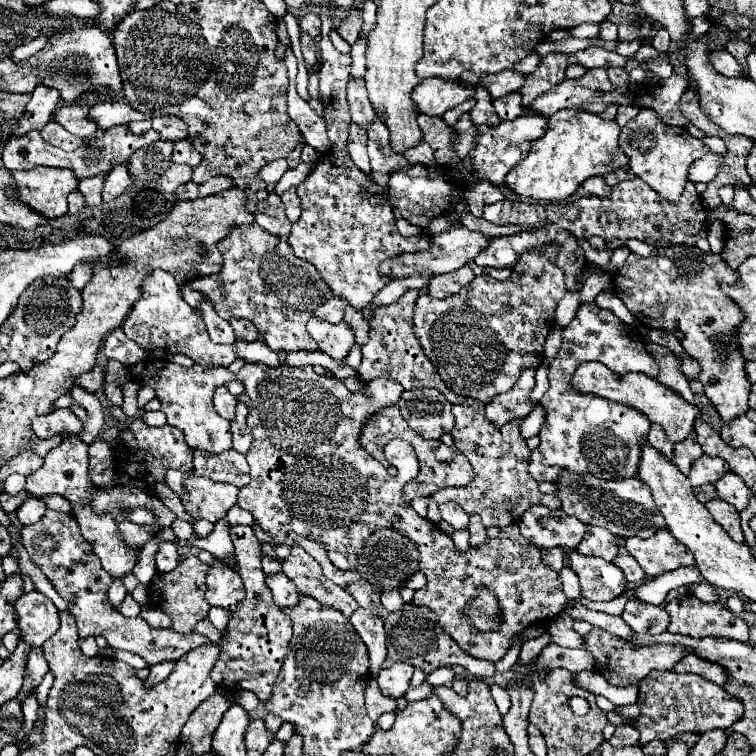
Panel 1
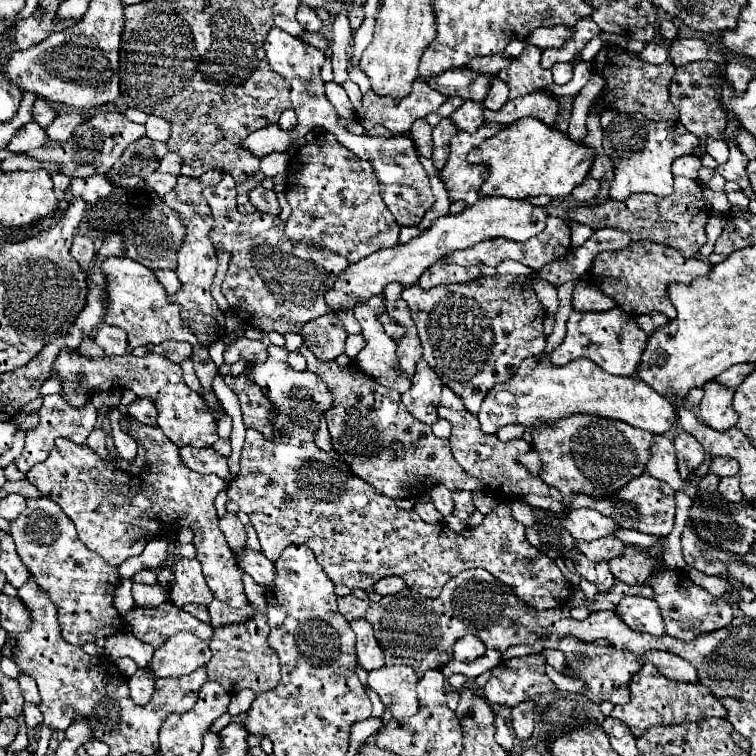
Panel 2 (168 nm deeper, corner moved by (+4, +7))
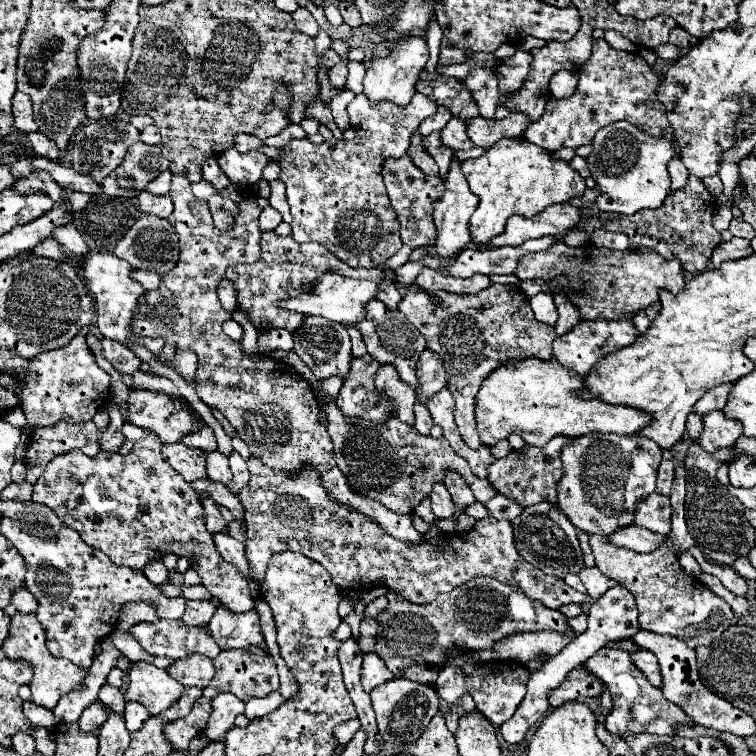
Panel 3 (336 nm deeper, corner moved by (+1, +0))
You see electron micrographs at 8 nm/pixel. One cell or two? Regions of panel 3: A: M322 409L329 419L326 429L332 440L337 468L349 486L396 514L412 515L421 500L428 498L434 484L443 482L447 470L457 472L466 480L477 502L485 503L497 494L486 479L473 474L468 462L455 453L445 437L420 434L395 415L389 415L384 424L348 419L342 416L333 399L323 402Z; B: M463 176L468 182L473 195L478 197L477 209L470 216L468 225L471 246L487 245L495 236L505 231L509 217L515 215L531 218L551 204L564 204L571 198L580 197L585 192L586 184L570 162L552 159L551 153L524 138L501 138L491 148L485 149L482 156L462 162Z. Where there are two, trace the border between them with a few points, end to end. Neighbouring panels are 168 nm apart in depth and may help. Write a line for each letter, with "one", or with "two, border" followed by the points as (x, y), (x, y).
A: one
B: one

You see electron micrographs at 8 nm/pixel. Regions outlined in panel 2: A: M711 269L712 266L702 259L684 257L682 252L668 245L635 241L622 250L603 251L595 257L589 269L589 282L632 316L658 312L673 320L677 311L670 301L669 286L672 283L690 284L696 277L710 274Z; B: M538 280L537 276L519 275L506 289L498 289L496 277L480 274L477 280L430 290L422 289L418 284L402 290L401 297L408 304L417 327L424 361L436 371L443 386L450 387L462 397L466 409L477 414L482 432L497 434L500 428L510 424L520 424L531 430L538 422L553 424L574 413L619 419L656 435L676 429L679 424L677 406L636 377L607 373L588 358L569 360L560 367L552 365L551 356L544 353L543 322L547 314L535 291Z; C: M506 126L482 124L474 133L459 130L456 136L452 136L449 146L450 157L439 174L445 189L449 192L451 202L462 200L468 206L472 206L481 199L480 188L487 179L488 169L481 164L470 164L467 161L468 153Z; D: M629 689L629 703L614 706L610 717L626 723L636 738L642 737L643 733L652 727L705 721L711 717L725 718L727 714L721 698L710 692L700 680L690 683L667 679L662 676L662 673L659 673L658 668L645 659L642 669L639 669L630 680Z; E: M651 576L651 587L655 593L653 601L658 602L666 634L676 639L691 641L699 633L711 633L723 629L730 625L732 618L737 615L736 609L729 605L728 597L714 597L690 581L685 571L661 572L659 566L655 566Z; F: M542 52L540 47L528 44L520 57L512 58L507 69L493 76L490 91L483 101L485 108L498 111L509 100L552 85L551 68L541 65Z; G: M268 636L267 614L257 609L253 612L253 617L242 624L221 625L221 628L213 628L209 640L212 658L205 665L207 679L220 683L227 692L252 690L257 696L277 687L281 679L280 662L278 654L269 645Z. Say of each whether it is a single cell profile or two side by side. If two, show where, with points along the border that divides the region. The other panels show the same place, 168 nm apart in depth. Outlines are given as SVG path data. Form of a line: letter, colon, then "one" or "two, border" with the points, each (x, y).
A: one
B: two, border (543, 352), (526, 357), (509, 378), (495, 384), (486, 393), (477, 414)
C: one
D: one
E: one
F: two, border (496, 76), (508, 87), (509, 99)
G: one

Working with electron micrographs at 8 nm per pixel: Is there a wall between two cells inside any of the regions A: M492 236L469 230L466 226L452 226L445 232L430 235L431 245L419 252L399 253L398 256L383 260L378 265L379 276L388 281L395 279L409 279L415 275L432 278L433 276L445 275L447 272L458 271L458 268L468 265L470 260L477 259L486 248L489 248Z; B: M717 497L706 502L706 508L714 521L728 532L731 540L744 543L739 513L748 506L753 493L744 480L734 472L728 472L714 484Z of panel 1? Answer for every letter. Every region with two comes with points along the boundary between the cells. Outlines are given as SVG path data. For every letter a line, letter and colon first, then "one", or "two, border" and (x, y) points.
A: one
B: two, border (717, 497), (724, 499), (738, 513)

